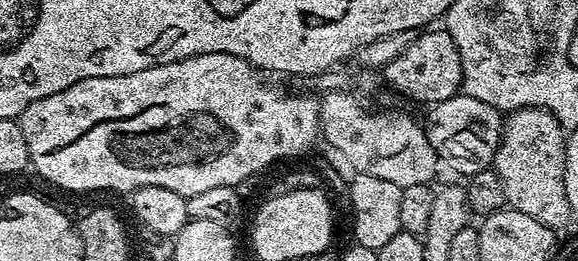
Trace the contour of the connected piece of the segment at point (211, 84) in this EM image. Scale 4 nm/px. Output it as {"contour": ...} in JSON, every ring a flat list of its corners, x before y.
{"contour":[[202,53,195,55,189,59,182,61,174,61,166,65,158,65,150,69,142,69,138,73,126,73,118,77,90,77,78,81,74,85,70,85,66,89,62,89,62,93,54,93,50,97,42,97,38,101,34,101,30,105,26,105,26,109,18,116,18,122,22,133,26,133,26,145,30,145,30,167,34,172,37,171,42,178,48,183,53,183,56,187,65,187,68,191,124,191,123,193,131,193,134,189,145,187,146,185,162,185,162,189,174,189,174,193,178,193,183,199,194,197,194,193,203,193,206,189,218,189,218,185,226,185,227,187,236,187,244,177,251,175,260,175,263,167,268,167,271,163,276,163,279,159,292,159,295,155,300,155,303,151,308,151,312,147,312,142,318,139,320,135,320,99,312,95,283,95,280,91,275,91,270,84,264,83,265,76,261,74,257,68,253,67,247,59,242,57,234,57,230,53]]}

